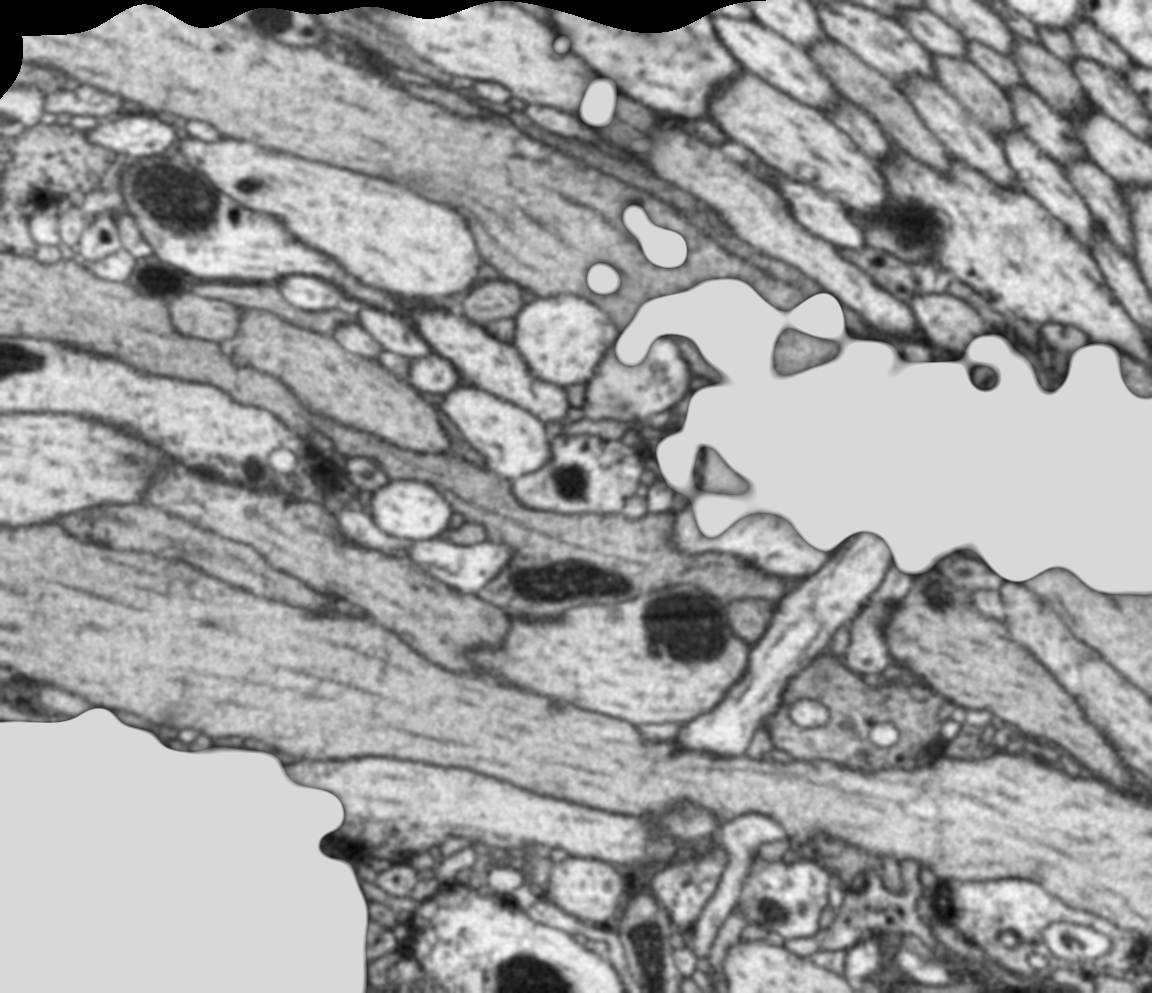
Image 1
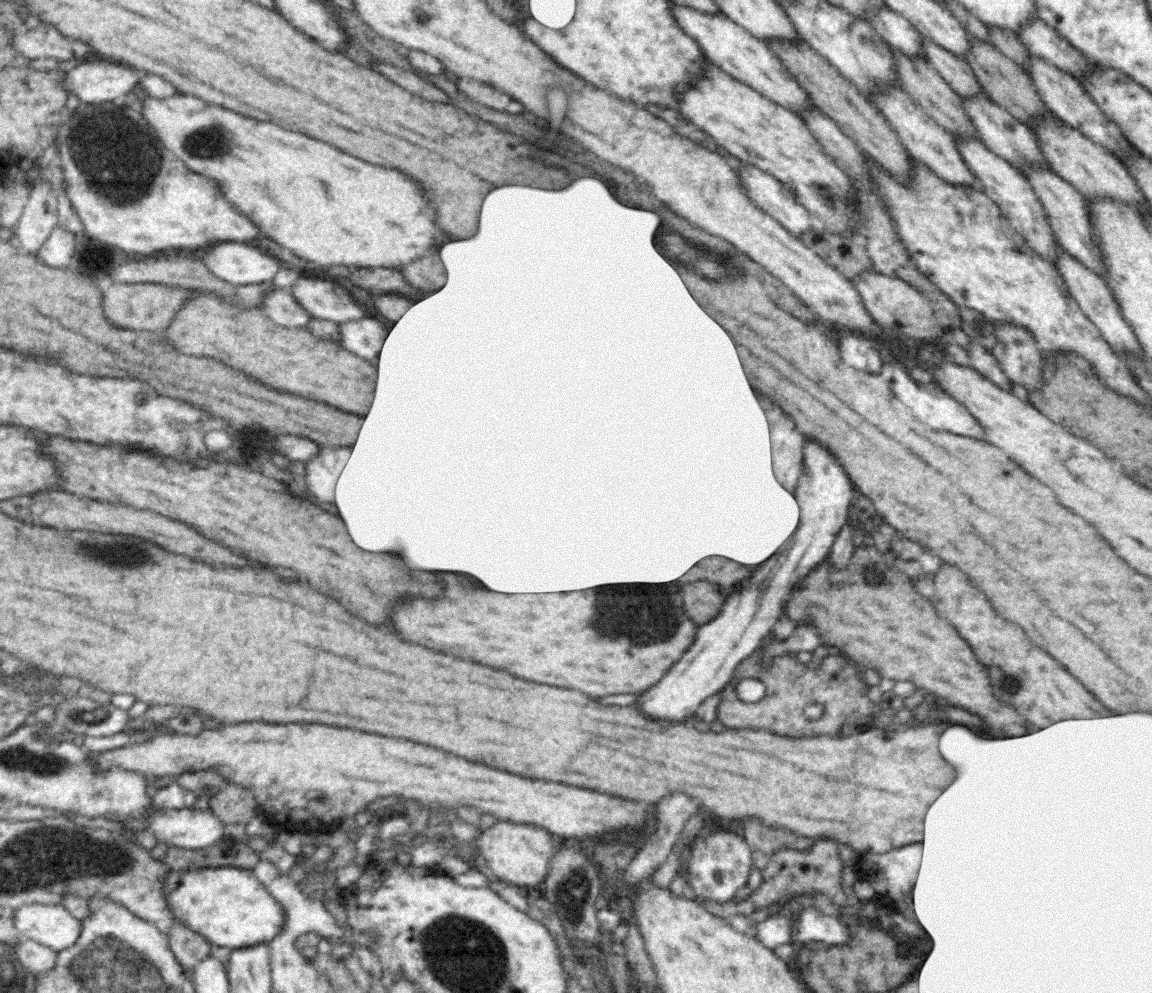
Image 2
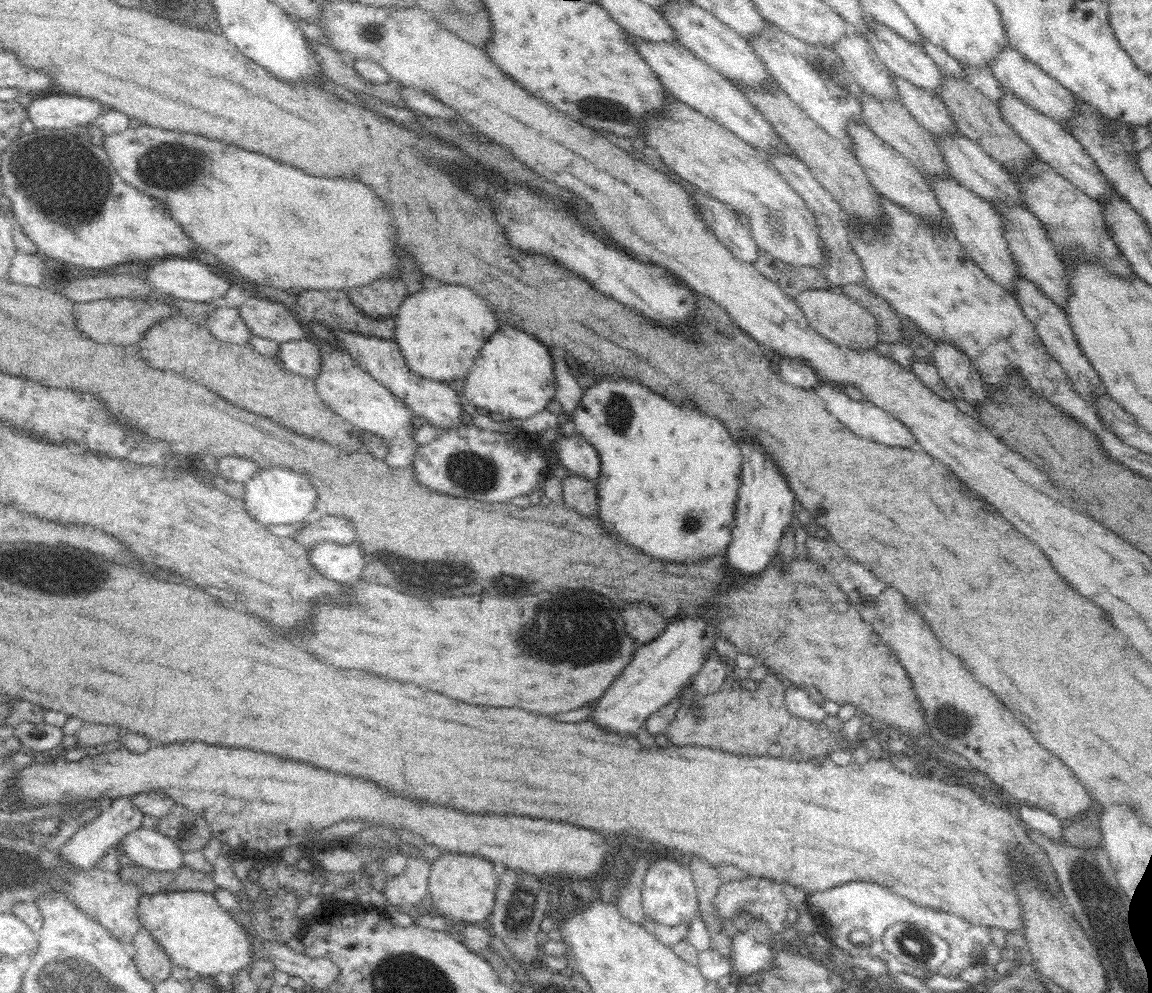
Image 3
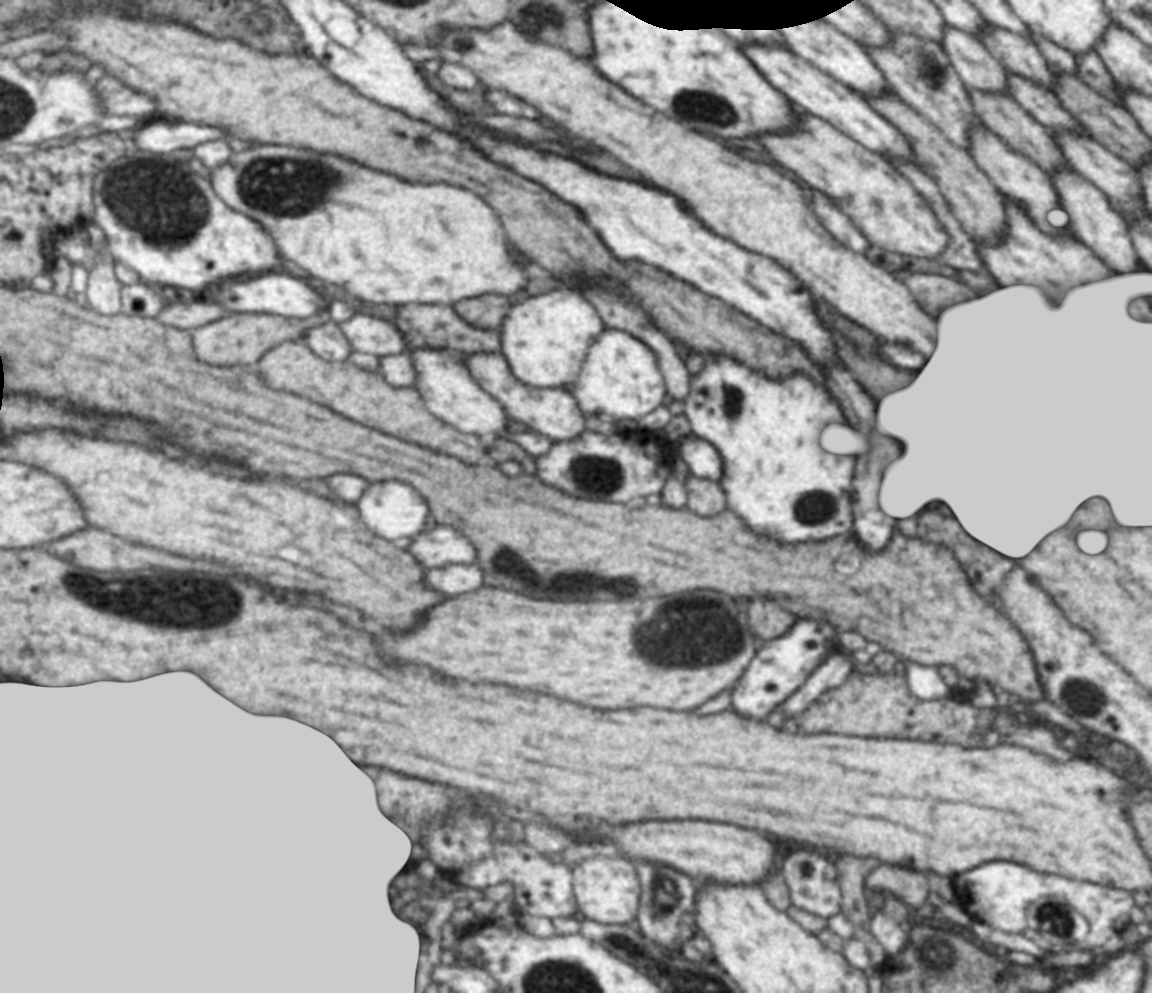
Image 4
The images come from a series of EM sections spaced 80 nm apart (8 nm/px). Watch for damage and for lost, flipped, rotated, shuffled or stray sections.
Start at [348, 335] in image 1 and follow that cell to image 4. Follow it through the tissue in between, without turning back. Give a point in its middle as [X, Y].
[328, 340]

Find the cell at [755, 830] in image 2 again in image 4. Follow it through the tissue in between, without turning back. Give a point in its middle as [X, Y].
[853, 871]

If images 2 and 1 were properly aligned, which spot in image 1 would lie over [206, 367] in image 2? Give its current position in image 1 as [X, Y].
[276, 381]

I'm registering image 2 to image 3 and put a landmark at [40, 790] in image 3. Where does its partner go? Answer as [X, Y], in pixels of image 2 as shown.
[92, 772]

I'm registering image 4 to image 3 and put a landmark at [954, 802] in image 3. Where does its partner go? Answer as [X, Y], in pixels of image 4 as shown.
[1090, 776]

